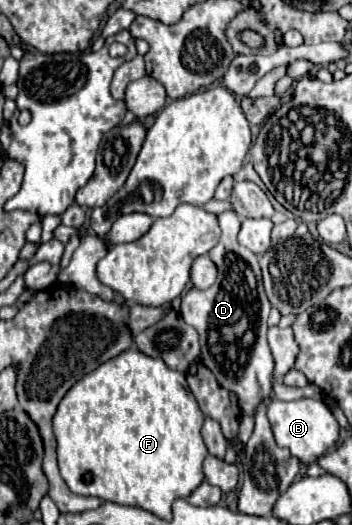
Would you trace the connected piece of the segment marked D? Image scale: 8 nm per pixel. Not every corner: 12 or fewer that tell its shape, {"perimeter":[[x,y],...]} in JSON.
{"perimeter":[[219,214],[219,268],[191,288],[183,320],[201,360],[255,414],[271,396],[271,304],[259,256]]}

